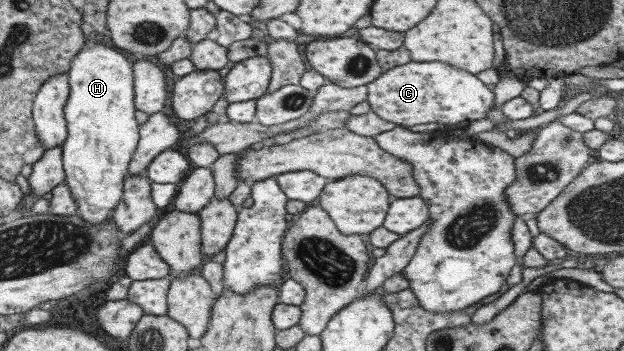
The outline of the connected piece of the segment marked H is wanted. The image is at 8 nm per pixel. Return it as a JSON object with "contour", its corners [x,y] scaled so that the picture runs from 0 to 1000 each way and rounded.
{"contour":[[[154,120],[133,137],[114,165],[111,199],[106,202],[111,268],[103,302],[103,339],[107,387],[99,410],[96,453],[114,564],[122,593],[122,615],[143,641],[168,641],[179,624],[179,601],[192,575],[202,479],[223,393],[223,356],[215,336],[213,202],[210,179],[199,157],[176,134]]]}

